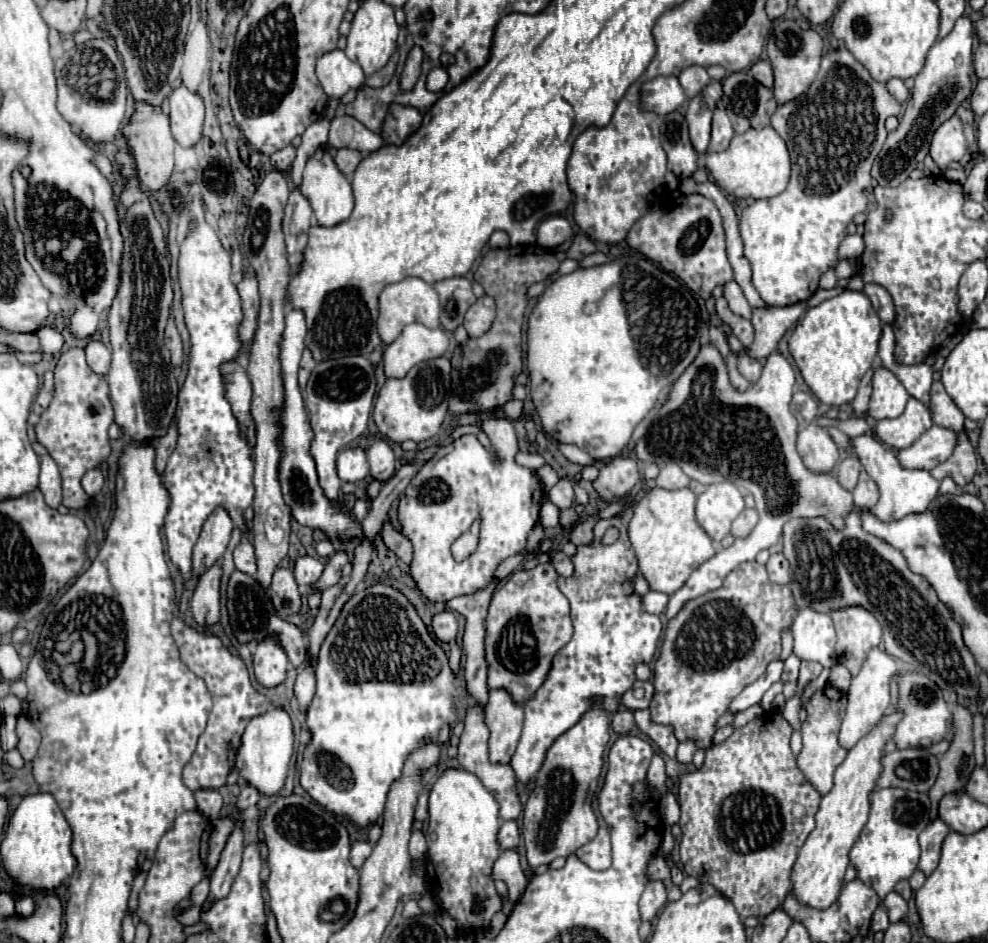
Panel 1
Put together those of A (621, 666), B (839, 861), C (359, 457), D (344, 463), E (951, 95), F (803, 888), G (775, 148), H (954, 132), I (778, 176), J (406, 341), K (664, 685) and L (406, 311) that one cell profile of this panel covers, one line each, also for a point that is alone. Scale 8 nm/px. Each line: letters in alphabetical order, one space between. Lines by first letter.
A
B F
C D
E
G I
H
J
K
L

